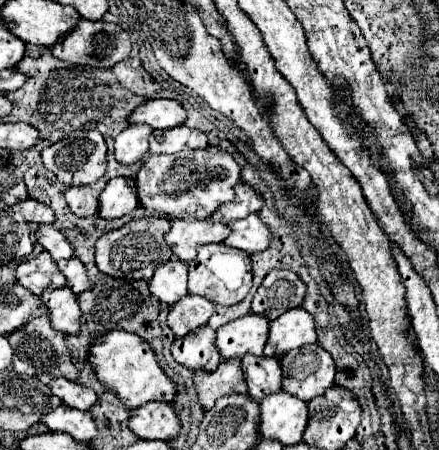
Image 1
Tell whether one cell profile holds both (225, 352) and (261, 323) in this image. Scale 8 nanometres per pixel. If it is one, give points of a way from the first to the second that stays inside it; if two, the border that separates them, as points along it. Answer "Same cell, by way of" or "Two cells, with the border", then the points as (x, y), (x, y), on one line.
Same cell, by way of (246, 345)

